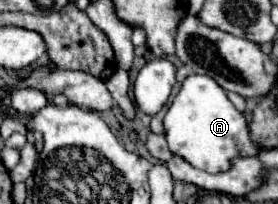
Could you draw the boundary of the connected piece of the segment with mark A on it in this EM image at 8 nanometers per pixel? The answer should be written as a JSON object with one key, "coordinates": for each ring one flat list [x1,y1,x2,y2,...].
{"coordinates":[[188,75,182,81,180,91,172,99,164,117,164,135,174,155,184,157,196,169,208,173,228,169,232,157,248,157,258,153,258,149,252,149,252,141,248,141,248,125,244,115,234,109,226,97,226,91,208,75]]}

